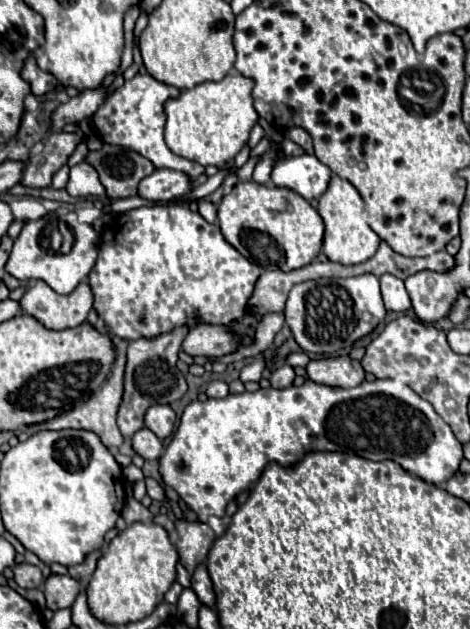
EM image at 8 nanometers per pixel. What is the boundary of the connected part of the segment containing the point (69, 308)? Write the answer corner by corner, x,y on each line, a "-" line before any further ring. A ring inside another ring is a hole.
37,280
35,286
23,294
19,304
25,314
33,316
45,328
65,330
85,322
93,306
93,294
87,282
81,282
69,296
59,296
45,282

